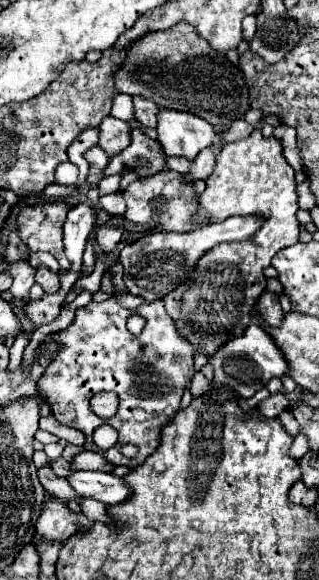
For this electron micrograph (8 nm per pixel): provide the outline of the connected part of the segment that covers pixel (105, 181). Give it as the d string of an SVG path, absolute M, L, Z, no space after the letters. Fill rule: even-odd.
M125 169L119 174L103 178L98 184L99 196L103 196L105 194L118 191L122 176L128 172L129 171Z

